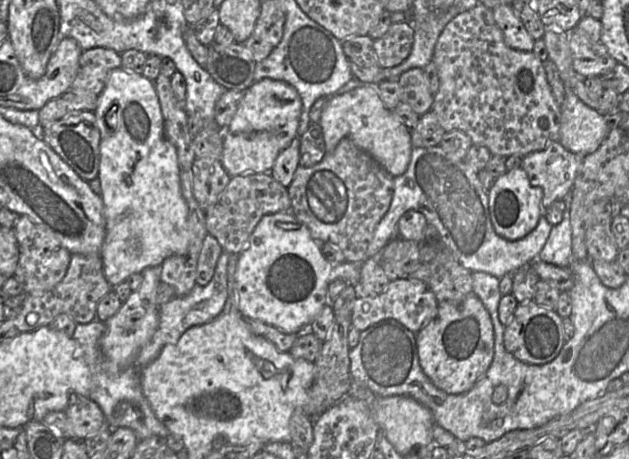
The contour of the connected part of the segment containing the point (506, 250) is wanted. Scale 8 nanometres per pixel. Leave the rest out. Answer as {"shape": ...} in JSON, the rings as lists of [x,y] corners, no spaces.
{"shape":[[[439,145],[412,148],[406,171],[394,177],[390,207],[374,230],[366,250],[366,258],[377,257],[386,244],[398,236],[397,226],[402,215],[415,210],[422,213],[427,222],[437,229],[440,240],[456,260],[471,272],[481,271],[501,279],[504,275],[513,274],[523,265],[536,261],[553,226],[541,215],[537,226],[522,239],[510,241],[499,236],[490,219],[488,192],[478,179],[478,171],[452,157]]]}

